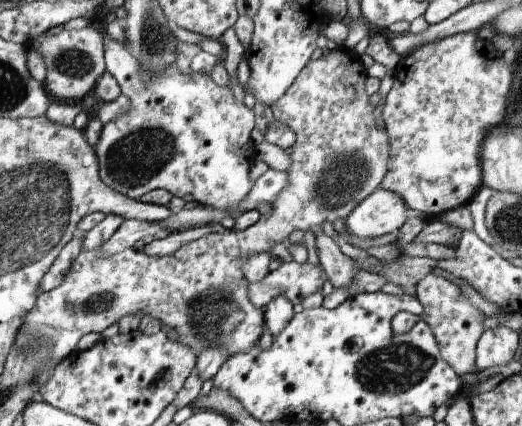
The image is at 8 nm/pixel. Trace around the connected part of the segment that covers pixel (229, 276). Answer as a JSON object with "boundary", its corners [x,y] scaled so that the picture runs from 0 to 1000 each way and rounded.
{"boundary":[[[659,106],[623,117],[619,131],[582,157],[561,200],[519,251],[527,279],[554,293],[569,324],[554,364],[557,380],[548,401],[544,444],[485,531],[462,545],[389,552],[310,603],[285,601],[255,582],[213,601],[195,592],[193,580],[157,587],[121,662],[94,685],[77,688],[69,718],[57,728],[36,784],[73,789],[79,803],[92,803],[98,840],[111,852],[138,829],[157,786],[195,782],[203,768],[226,758],[241,739],[266,735],[274,742],[280,735],[308,754],[310,777],[320,782],[324,772],[333,772],[341,782],[341,796],[333,803],[366,815],[379,833],[395,817],[433,817],[441,824],[437,840],[456,833],[456,826],[479,824],[502,796],[502,777],[510,777],[510,732],[508,721],[494,721],[479,697],[481,664],[467,646],[469,617],[485,599],[519,596],[521,575],[544,568],[567,538],[594,542],[602,552],[611,620],[638,674],[670,674],[688,631],[680,613],[661,601],[648,573],[623,549],[619,533],[625,521],[636,526],[644,514],[663,514],[724,434],[736,430],[745,406],[747,373],[745,310],[720,291],[718,251],[709,242],[707,216],[697,214],[703,176],[686,136],[678,120],[663,115]]]}

